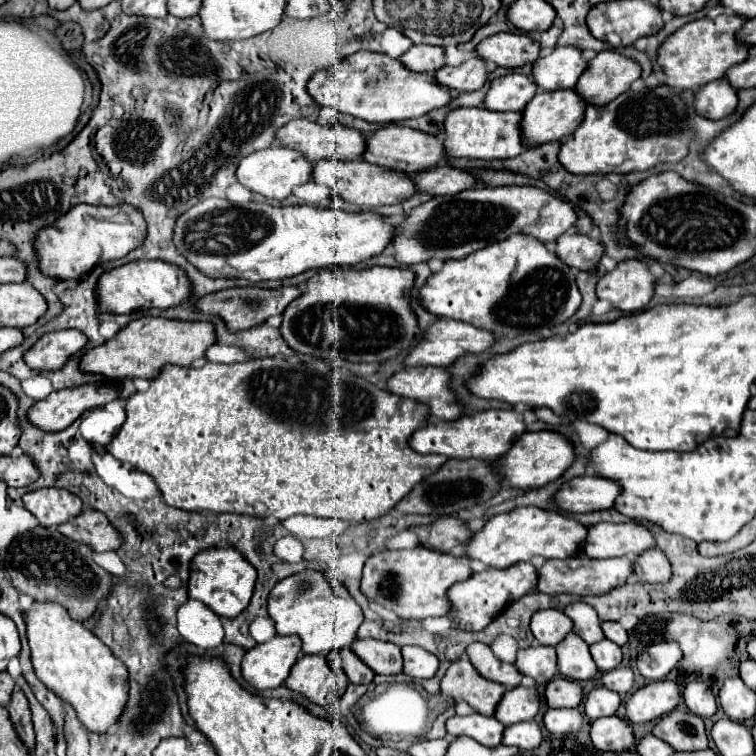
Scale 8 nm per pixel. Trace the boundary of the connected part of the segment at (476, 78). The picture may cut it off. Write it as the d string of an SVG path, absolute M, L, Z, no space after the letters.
M472 57L458 67L442 67L434 73L434 81L438 85L444 85L458 93L480 89L486 83L486 77L488 73L484 69L484 61L478 61L478 57Z

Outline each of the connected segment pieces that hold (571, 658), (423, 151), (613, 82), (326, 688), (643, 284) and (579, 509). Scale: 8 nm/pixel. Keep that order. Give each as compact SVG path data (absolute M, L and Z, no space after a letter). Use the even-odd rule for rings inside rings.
M568 633L558 645L558 671L570 681L588 681L596 675L596 663L588 651L588 645L576 635Z
M388 125L366 137L366 151L362 153L362 159L372 165L380 165L380 167L386 167L392 171L418 173L418 171L430 169L436 163L440 163L444 159L444 149L442 149L442 141L434 135L416 131L410 127Z
M600 51L578 79L574 91L586 105L602 107L626 93L640 77L640 65L616 51Z
M304 655L298 659L284 681L284 685L296 693L302 693L316 705L334 705L344 687L340 687L340 673L336 673L324 655Z
M630 259L618 263L618 267L606 273L596 283L598 299L610 301L610 305L618 311L634 313L648 305L654 297L656 277L648 271L642 261Z
M574 477L556 491L554 503L558 509L568 513L588 513L588 511L602 511L614 505L620 487L612 485L602 477Z

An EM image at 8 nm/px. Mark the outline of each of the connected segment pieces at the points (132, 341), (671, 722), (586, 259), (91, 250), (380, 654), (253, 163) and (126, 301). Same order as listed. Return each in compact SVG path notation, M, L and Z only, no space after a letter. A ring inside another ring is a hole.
M142 317L122 327L116 337L108 339L100 347L86 351L80 359L78 369L84 373L104 375L110 381L118 381L124 377L150 379L168 363L178 367L200 363L204 359L204 351L214 341L214 325L208 321L170 321L162 317Z
M674 709L672 713L664 715L652 729L652 735L666 741L676 751L708 749L704 721L686 711Z
M566 231L562 237L558 237L558 241L554 243L554 253L556 257L560 257L560 261L564 261L566 265L578 269L578 271L588 271L592 273L604 253L602 243L592 241L586 235L578 235L578 233L570 233Z
M74 205L68 213L60 215L52 225L42 227L36 233L34 251L40 261L40 269L44 275L52 279L80 279L92 267L102 265L112 259L120 259L138 245L142 245L146 237L146 223L138 209L132 205L116 205L116 207L94 207L94 205Z
M356 639L352 651L370 665L376 675L398 675L402 671L402 653L398 645L376 639Z
M272 145L268 149L262 149L258 153L250 153L248 157L244 157L236 169L236 177L252 193L260 193L266 199L286 199L294 187L310 181L310 171L312 171L312 163L306 161L302 153L288 147Z
M134 261L134 263L126 263L122 267L102 273L96 283L94 293L96 293L96 303L98 303L100 313L120 315L120 313L134 313L134 311L152 309L152 307L168 309L168 307L180 305L182 301L190 297L190 281L182 273L182 269L178 269L172 263Z

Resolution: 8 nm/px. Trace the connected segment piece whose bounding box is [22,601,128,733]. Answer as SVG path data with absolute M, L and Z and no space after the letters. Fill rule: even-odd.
M34 601L22 613L26 637L32 651L32 667L38 679L62 701L70 703L86 729L96 733L110 731L124 711L128 699L128 671L102 641L74 621L68 611L52 601Z

